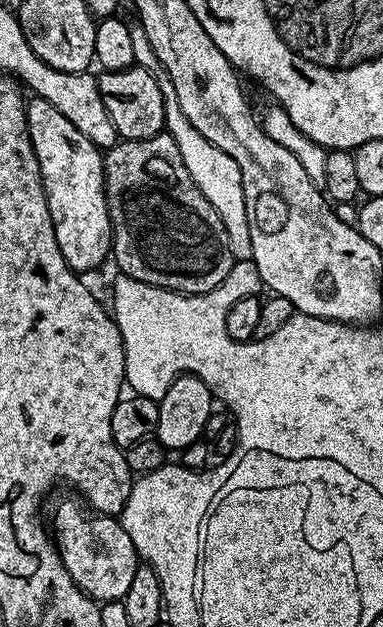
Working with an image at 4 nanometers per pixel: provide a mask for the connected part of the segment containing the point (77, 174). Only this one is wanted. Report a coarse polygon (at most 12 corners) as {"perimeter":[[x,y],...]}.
{"perimeter":[[52,102],[28,134],[64,262],[112,252],[103,153]]}

